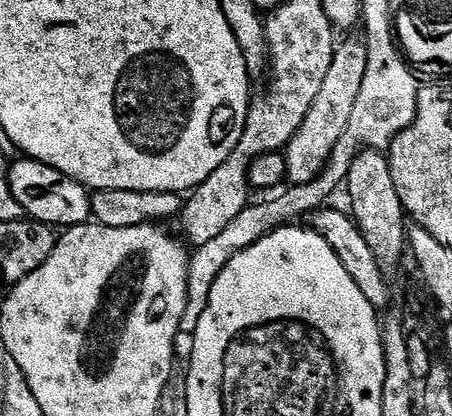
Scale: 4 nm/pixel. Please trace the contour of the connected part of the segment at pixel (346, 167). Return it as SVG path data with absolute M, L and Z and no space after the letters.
M371 25L370 31L364 35L366 51L368 52L368 72L364 72L364 84L360 84L360 96L356 96L356 108L352 108L352 120L348 120L348 128L344 136L332 148L332 156L322 169L308 184L287 185L281 192L275 193L275 198L267 202L255 201L248 204L208 244L197 247L190 254L190 271L188 272L188 304L184 308L184 316L180 320L180 331L183 335L192 336L200 324L200 316L204 316L204 308L208 308L208 296L212 296L212 284L216 284L216 276L240 252L244 252L252 244L256 244L265 234L271 234L273 230L287 224L299 221L301 214L310 214L314 209L325 207L337 190L341 191L346 185L346 177L352 172L352 164L356 156L363 150L389 151L395 136L404 132L412 124L412 120L418 111L418 96L412 96L410 86L412 80L404 80L407 72L396 72L396 55L400 50L392 50L392 43L396 39L386 31L383 26Z

